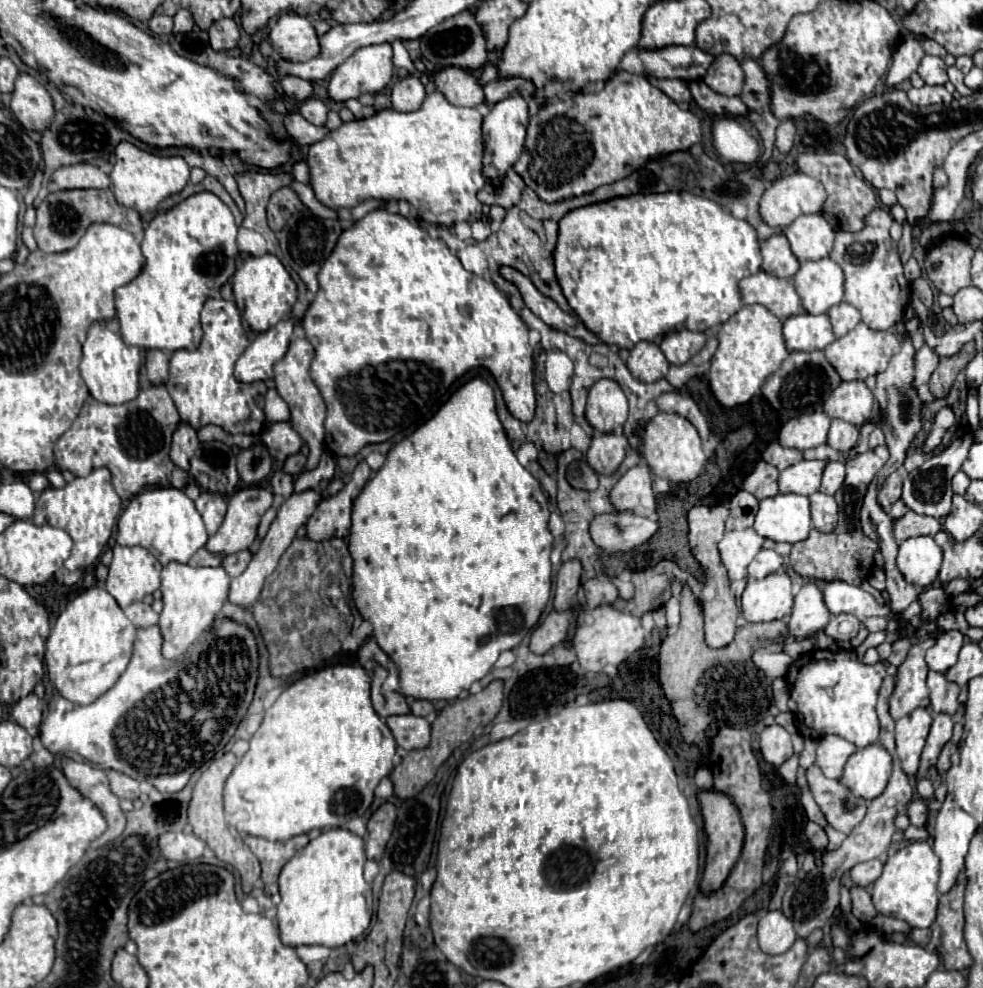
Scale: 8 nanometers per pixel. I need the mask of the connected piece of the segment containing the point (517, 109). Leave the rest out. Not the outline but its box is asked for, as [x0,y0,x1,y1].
[483,95,529,187]

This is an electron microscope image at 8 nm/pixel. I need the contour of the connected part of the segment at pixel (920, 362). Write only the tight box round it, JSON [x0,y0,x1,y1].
[915,345,939,387]

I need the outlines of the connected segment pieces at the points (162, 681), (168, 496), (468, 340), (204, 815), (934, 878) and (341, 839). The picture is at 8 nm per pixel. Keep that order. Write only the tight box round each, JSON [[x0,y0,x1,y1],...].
[[39,619,259,793],[117,487,207,565],[301,209,535,457],[187,753,261,893],[873,841,939,927],[277,829,371,947]]

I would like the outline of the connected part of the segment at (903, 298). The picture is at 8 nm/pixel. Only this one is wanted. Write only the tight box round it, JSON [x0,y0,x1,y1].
[829,207,911,331]

